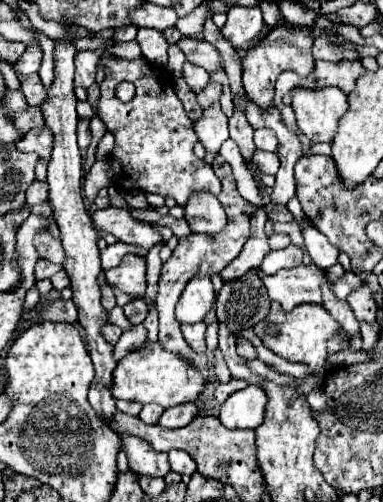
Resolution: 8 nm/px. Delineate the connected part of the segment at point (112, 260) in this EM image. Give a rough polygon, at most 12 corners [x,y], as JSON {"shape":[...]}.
{"shape":[[117,241],[101,251],[103,269],[117,267],[127,253],[145,257],[143,247]]}

